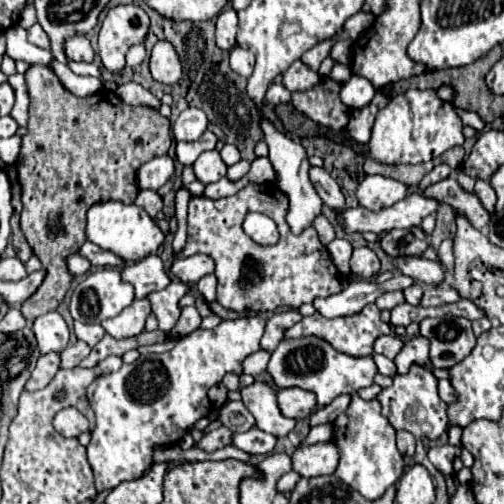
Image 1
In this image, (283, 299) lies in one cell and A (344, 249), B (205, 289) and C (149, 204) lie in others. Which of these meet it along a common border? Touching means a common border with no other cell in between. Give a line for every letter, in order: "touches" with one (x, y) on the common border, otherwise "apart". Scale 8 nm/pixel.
A: touches (333, 261)
B: touches (216, 285)
C: apart

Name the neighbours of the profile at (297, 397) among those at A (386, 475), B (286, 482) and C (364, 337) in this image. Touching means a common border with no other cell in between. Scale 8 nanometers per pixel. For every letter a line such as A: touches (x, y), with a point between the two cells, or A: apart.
A: apart
B: apart
C: apart

